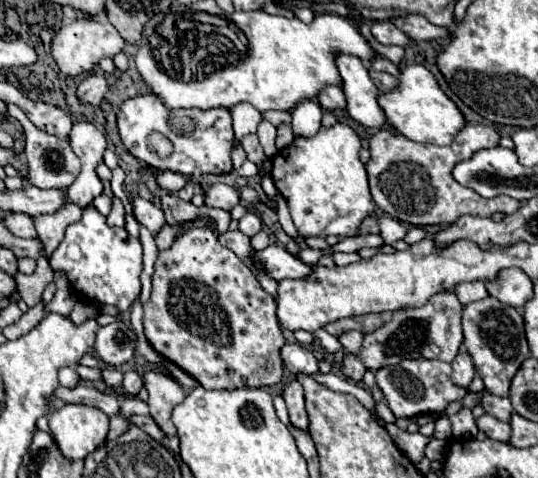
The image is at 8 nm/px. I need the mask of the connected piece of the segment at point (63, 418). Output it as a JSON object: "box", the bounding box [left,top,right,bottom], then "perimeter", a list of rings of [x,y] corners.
{"box":[49,403,109,461],"perimeter":[[[67,403],[51,413],[49,427],[61,453],[71,461],[81,461],[105,443],[109,417],[97,407]]]}

